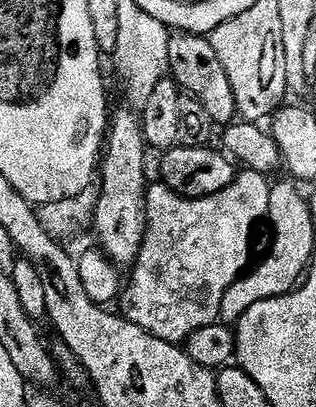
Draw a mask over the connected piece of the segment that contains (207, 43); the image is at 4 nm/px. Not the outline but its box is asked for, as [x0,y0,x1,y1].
[167,31,237,126]

